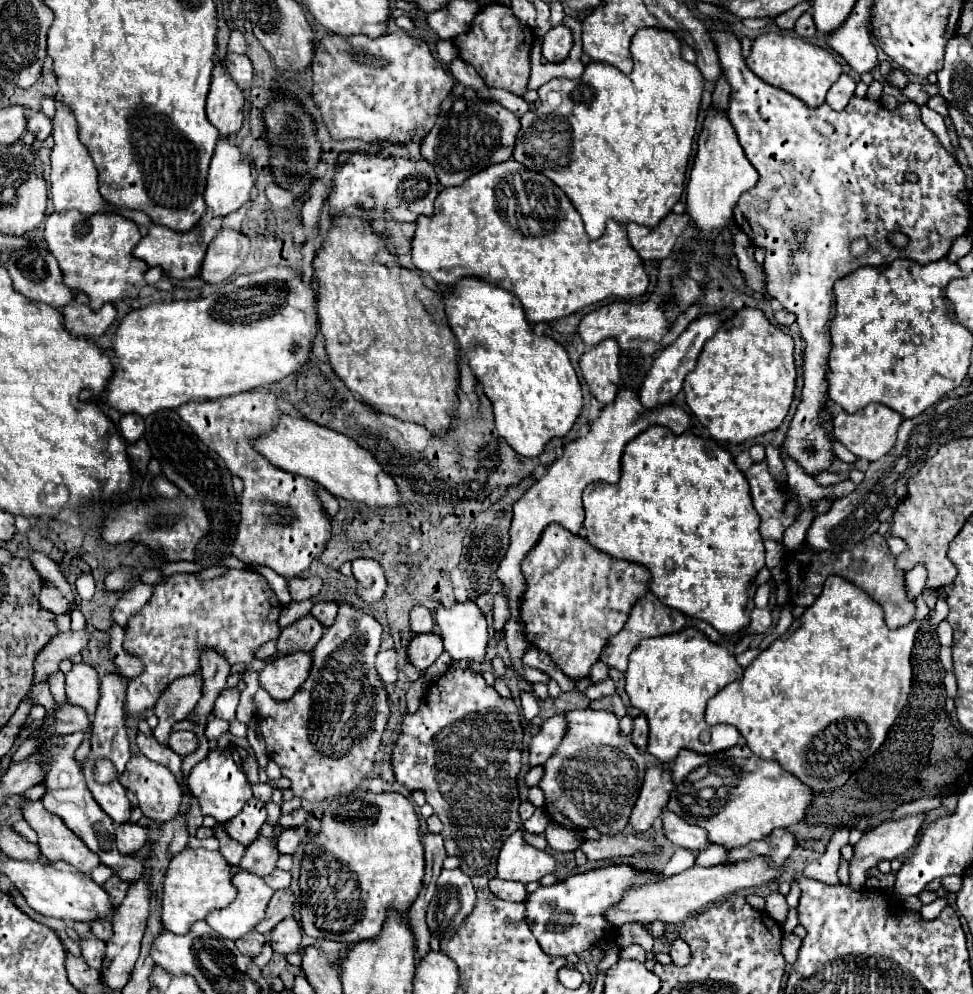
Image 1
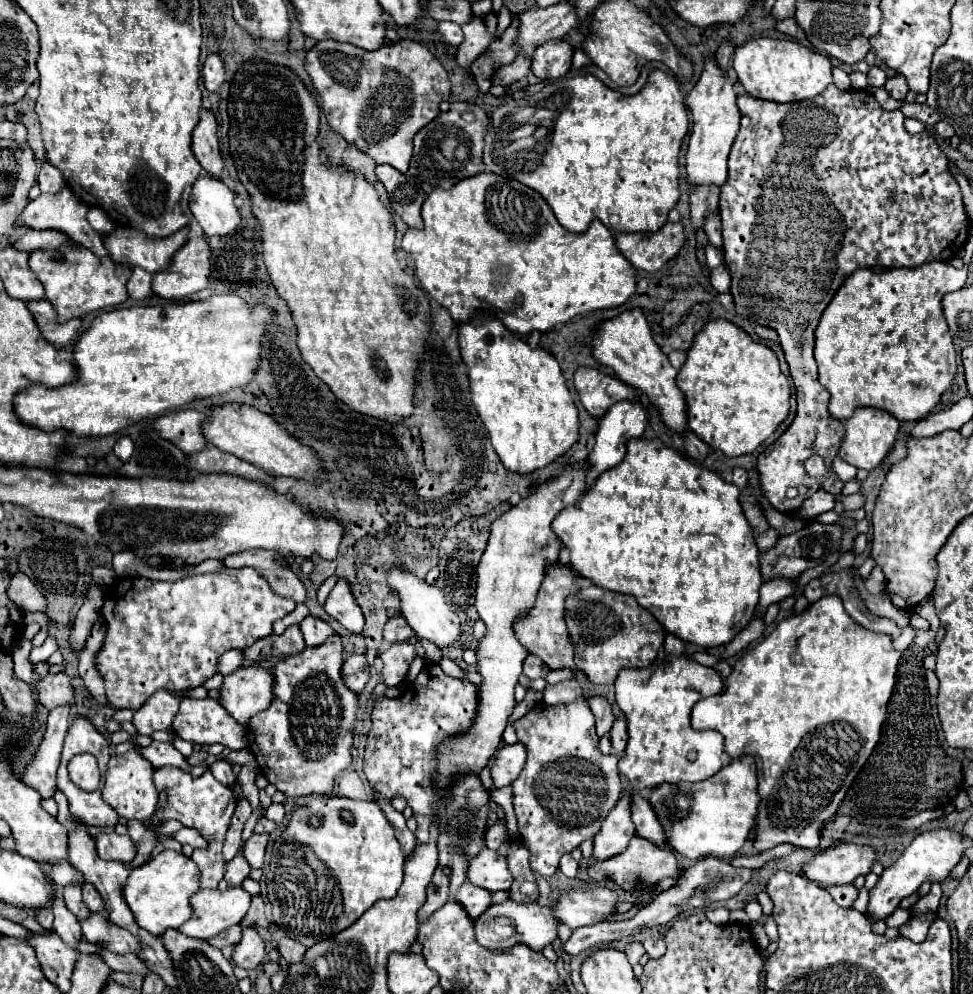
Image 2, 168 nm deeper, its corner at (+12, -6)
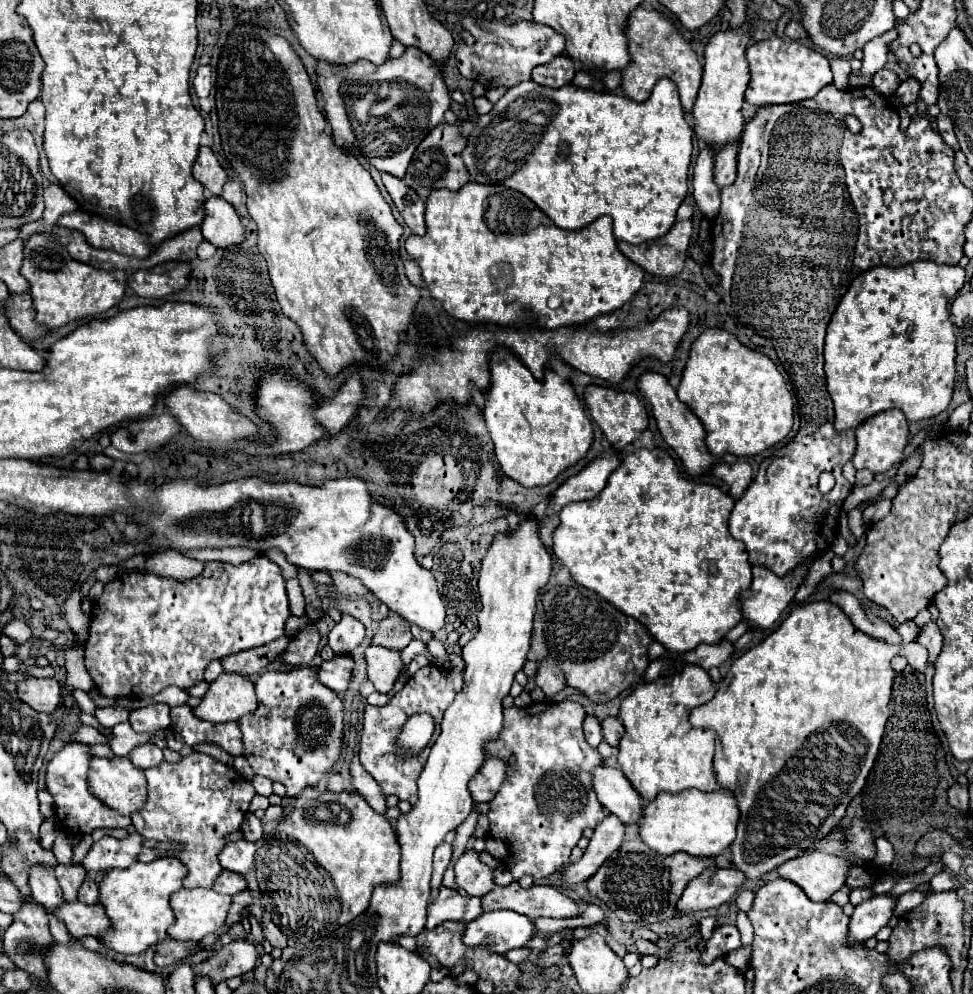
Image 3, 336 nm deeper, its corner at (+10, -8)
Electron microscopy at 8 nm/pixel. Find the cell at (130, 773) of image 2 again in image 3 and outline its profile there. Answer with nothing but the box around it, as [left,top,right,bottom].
[89,758,145,816]

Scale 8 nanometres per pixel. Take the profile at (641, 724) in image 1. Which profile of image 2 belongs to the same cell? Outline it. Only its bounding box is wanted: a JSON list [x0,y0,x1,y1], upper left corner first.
[609,718,629,756]

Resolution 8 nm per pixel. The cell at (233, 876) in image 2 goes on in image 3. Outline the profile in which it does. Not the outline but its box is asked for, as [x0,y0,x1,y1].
[213,872,247,894]

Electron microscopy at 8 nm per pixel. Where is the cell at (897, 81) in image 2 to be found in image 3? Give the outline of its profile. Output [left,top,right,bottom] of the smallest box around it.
[895,78,921,104]

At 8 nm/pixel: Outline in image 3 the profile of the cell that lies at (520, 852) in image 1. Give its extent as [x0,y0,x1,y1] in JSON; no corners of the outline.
[453,850,495,896]

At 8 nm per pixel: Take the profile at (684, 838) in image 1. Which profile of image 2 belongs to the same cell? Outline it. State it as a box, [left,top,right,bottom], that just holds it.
[633,790,667,848]

